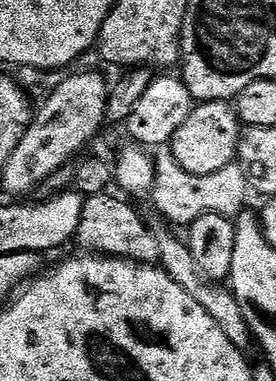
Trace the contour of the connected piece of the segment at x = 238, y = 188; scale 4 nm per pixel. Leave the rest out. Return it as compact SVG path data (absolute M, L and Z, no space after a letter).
M171 145L153 149L150 155L156 168L154 204L159 210L157 213L171 225L180 224L182 228L186 228L198 217L210 212L234 218L245 209L246 198L250 196L250 185L239 165L226 167L216 175L198 176L177 165Z

